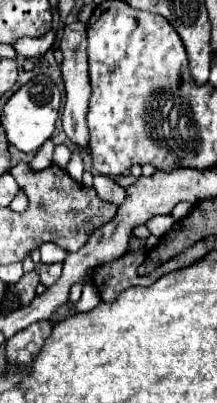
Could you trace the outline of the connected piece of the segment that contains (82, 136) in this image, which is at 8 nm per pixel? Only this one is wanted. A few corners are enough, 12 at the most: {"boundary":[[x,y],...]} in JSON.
{"boundary":[[71,23],[61,37],[65,83],[63,131],[89,145],[87,27]]}

